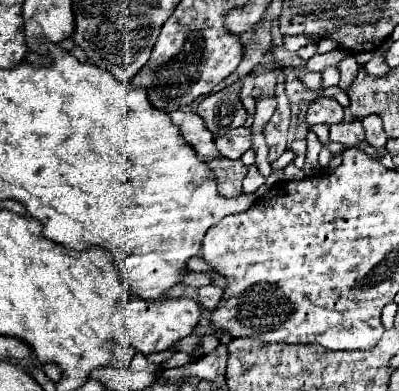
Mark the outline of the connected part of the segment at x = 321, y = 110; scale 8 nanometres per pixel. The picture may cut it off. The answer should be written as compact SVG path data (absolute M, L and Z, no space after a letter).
M317 98L307 108L307 124L335 124L343 120L343 106L333 98Z

